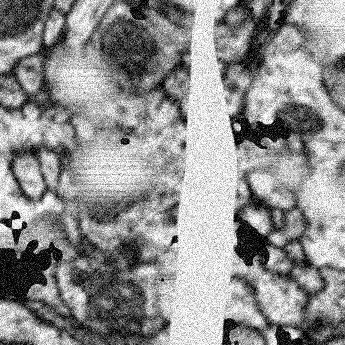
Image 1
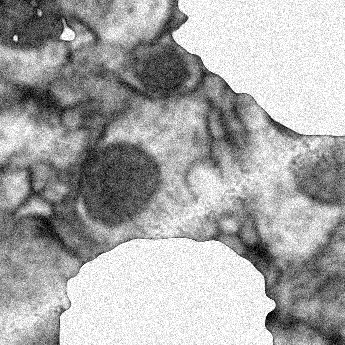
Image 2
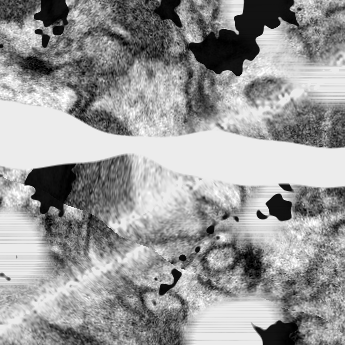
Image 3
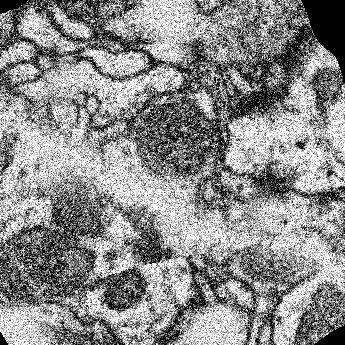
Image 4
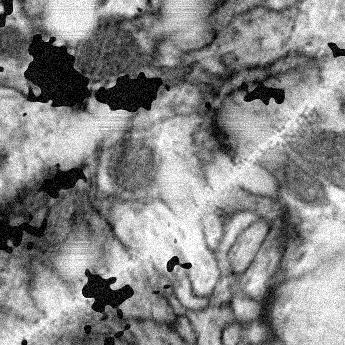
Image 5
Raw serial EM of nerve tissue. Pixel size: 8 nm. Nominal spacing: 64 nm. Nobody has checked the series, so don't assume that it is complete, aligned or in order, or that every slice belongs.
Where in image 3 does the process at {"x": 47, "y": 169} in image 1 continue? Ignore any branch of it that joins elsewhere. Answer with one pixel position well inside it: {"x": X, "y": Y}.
{"x": 58, "y": 226}

